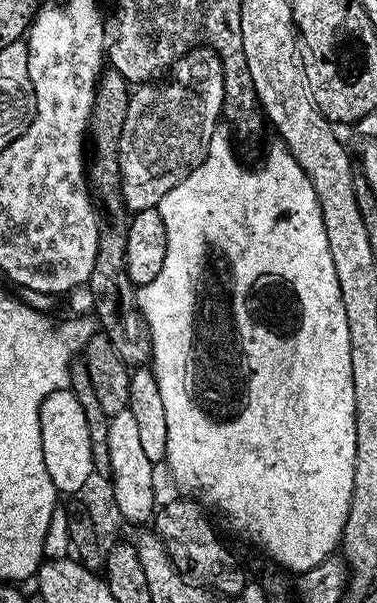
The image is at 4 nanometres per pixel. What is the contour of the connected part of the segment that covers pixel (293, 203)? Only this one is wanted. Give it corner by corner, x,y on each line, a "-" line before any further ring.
218,130
210,142
210,150
201,164
192,171
158,206
162,214
162,222
166,222
166,262
162,262
162,271
154,282
139,285
136,301
148,324
148,333
152,339
152,359
150,367
158,382
158,390
162,390
162,406
166,406
166,469
172,475
172,480
181,488
181,493
191,494
199,498
205,505
213,504
218,511
224,512
224,516
244,536
249,536
270,559
276,564
281,564
289,573
302,574
314,566
318,566
330,555
333,555
341,547
346,526
346,514
350,510
350,498
354,490
354,454
356,453
356,411
354,410
354,374
350,374
350,330
346,326
346,306
342,306
342,294
338,290
338,274
334,274
334,262
330,258
330,242
326,242
326,230
322,222
322,206
318,202
318,194
314,192
314,186
310,178
298,166
298,162
292,157
292,153
283,146
272,148
264,156
264,164
257,168
247,168
240,164
232,144
224,130

